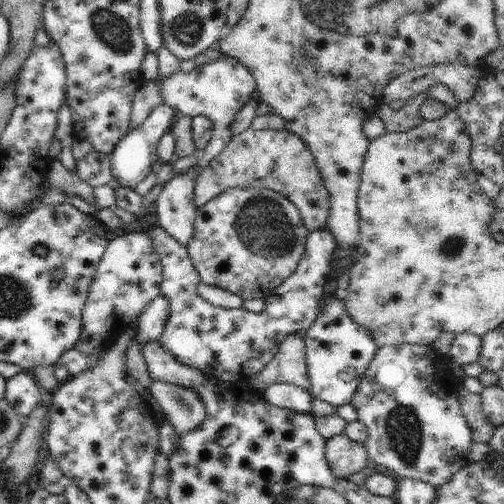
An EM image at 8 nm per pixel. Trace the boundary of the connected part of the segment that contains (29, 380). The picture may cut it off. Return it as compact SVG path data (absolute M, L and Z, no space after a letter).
M22 370L7 379L4 399L14 408L14 412L28 417L44 398L44 392L32 372Z

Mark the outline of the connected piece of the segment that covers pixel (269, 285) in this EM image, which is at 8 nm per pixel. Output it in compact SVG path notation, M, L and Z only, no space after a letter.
M233 188L223 190L198 209L194 221L194 238L187 246L188 254L197 270L196 279L204 284L214 285L232 294L241 296L244 301L263 299L286 282L296 269L304 250L309 233L303 230L304 222L300 212L291 200L272 189Z

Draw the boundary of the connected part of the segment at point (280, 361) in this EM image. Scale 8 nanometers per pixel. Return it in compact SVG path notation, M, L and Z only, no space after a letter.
M297 333L289 334L278 346L276 356L249 379L256 390L265 391L274 383L292 383L310 390L310 378L306 364L306 346Z

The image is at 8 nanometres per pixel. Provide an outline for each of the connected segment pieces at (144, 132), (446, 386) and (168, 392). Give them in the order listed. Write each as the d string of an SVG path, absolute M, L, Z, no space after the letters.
M164 103L150 111L146 120L134 131L122 138L111 152L111 173L114 180L119 182L119 186L137 187L152 171L153 164L158 160L157 144L159 140L166 134L177 116L178 111L168 104Z
M406 343L379 348L351 400L357 419L367 428L368 438L364 444L370 462L384 466L396 476L419 480L436 488L450 482L458 470L472 461L468 455L473 443L472 431L458 402L460 388L462 382L450 372L445 357L440 356L432 345Z
M153 382L150 390L179 437L186 436L204 422L206 406L194 390L165 382Z

